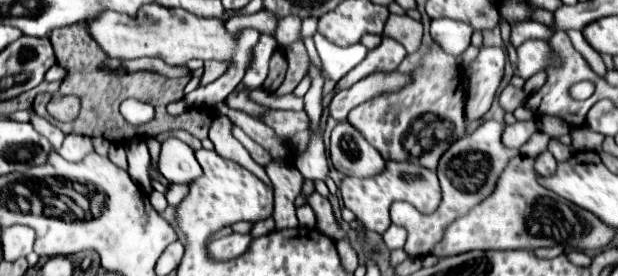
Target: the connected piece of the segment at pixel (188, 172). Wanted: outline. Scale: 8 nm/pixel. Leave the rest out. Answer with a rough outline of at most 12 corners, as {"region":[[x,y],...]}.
{"region":[[178,138],[162,142],[158,168],[166,180],[202,174],[194,150]]}

